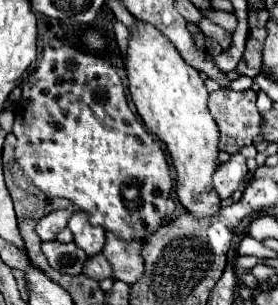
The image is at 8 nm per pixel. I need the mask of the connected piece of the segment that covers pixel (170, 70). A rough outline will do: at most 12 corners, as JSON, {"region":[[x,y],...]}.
{"region":[[137,21],[125,69],[179,203],[217,215],[219,129],[199,71]]}

